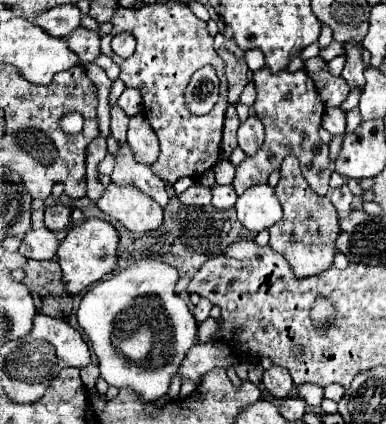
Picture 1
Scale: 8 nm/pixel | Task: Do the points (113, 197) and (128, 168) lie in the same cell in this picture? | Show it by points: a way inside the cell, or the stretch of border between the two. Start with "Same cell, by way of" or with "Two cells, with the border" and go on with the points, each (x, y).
Two cells, with the border (112, 183), (118, 186), (124, 185), (125, 187), (137, 188), (137, 191), (143, 192), (146, 196), (149, 196), (149, 199), (155, 200), (163, 209)

